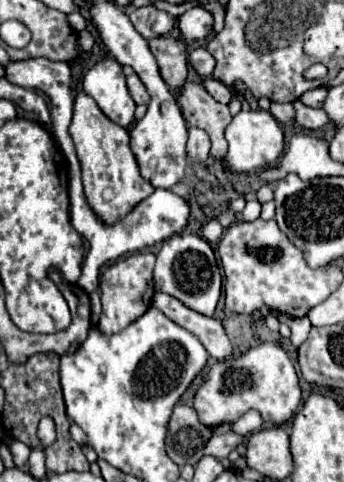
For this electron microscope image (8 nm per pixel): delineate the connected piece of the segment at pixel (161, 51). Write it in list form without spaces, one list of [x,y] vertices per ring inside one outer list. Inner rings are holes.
[[[158,37],[150,41],[150,49],[160,65],[162,79],[178,97],[188,81],[188,59],[184,43],[174,37]]]

